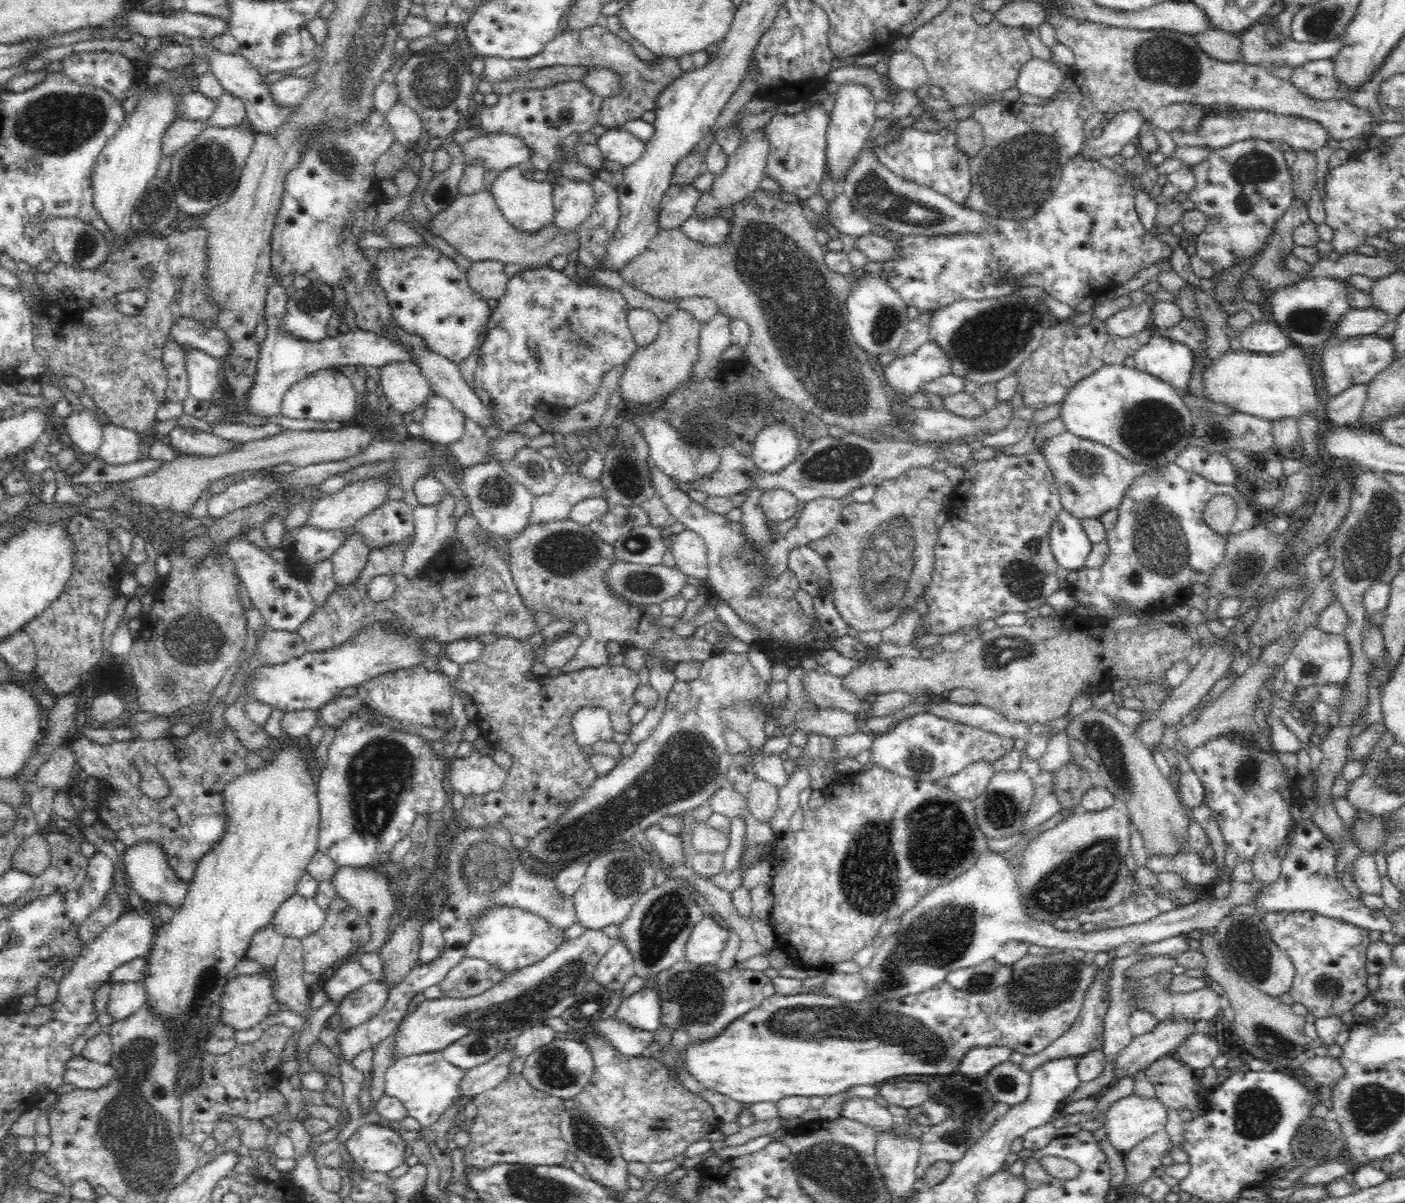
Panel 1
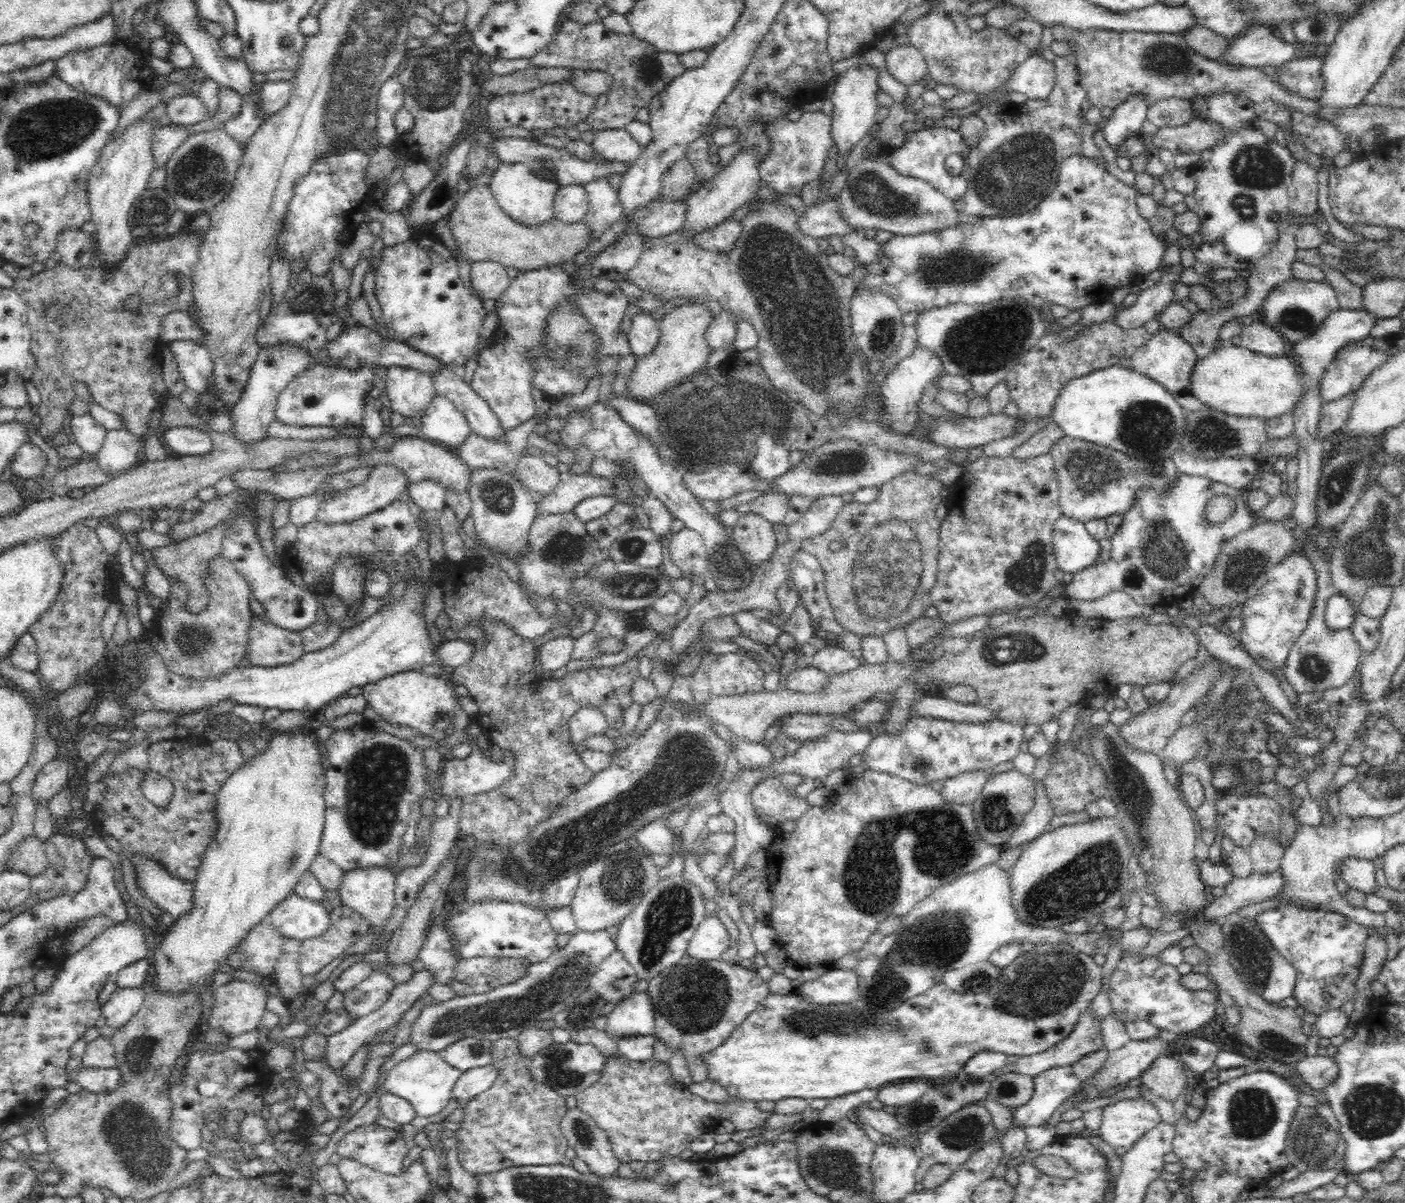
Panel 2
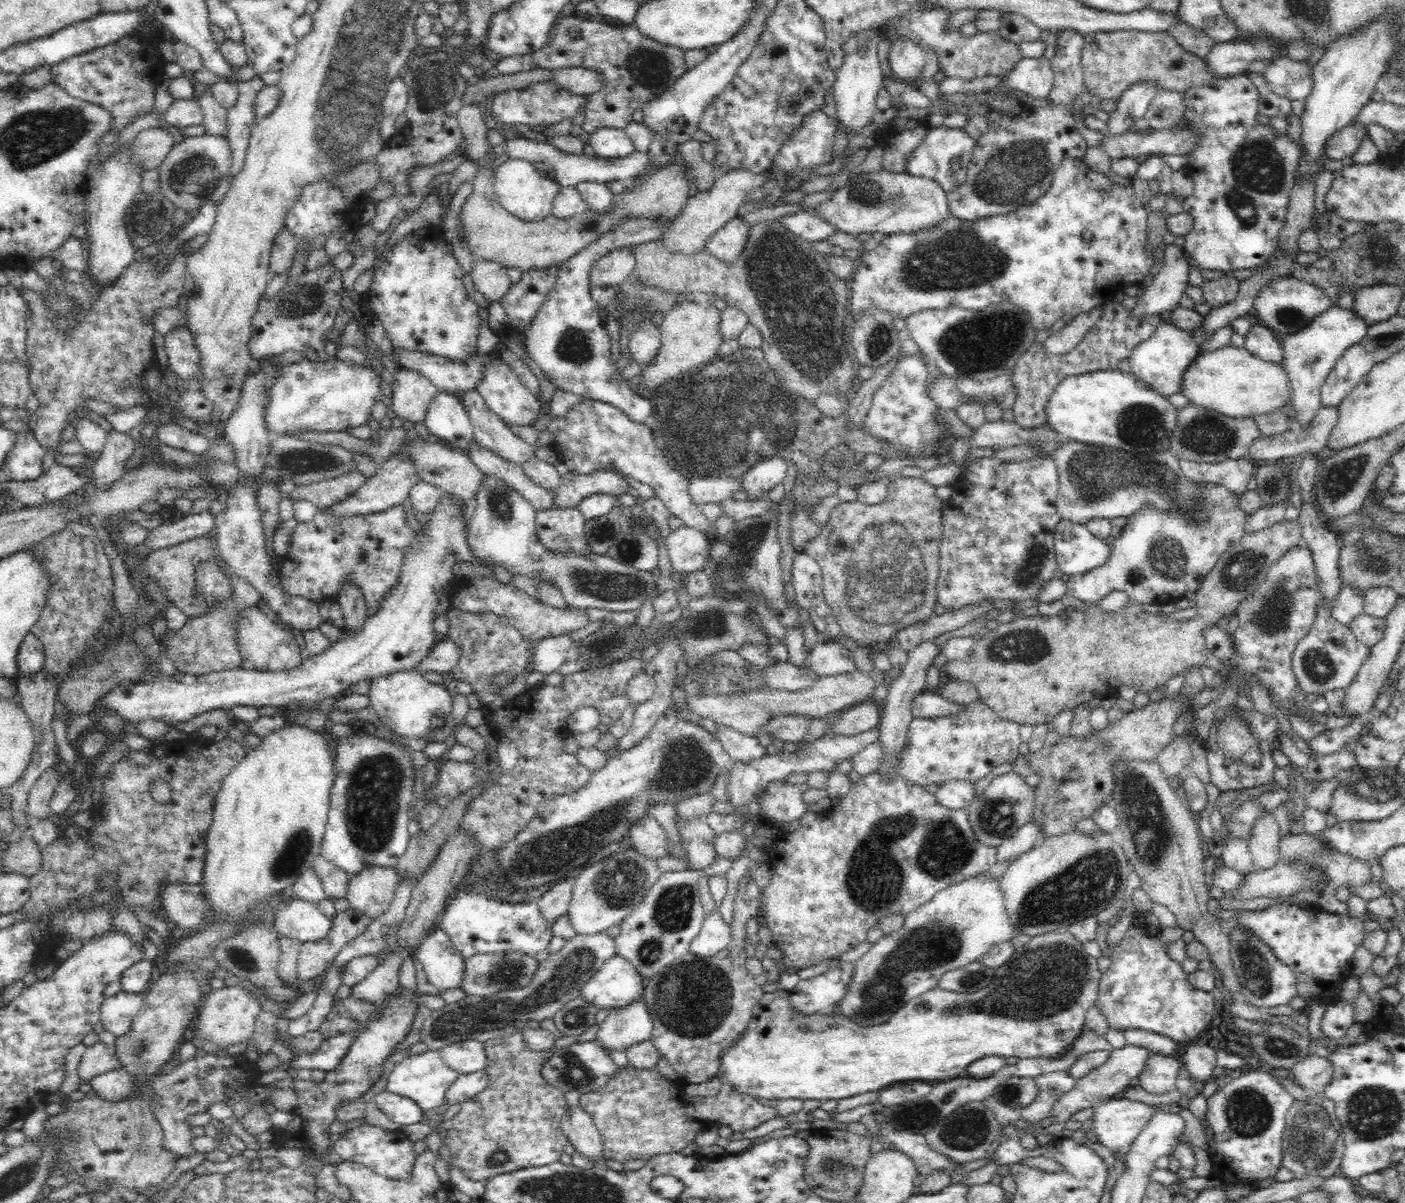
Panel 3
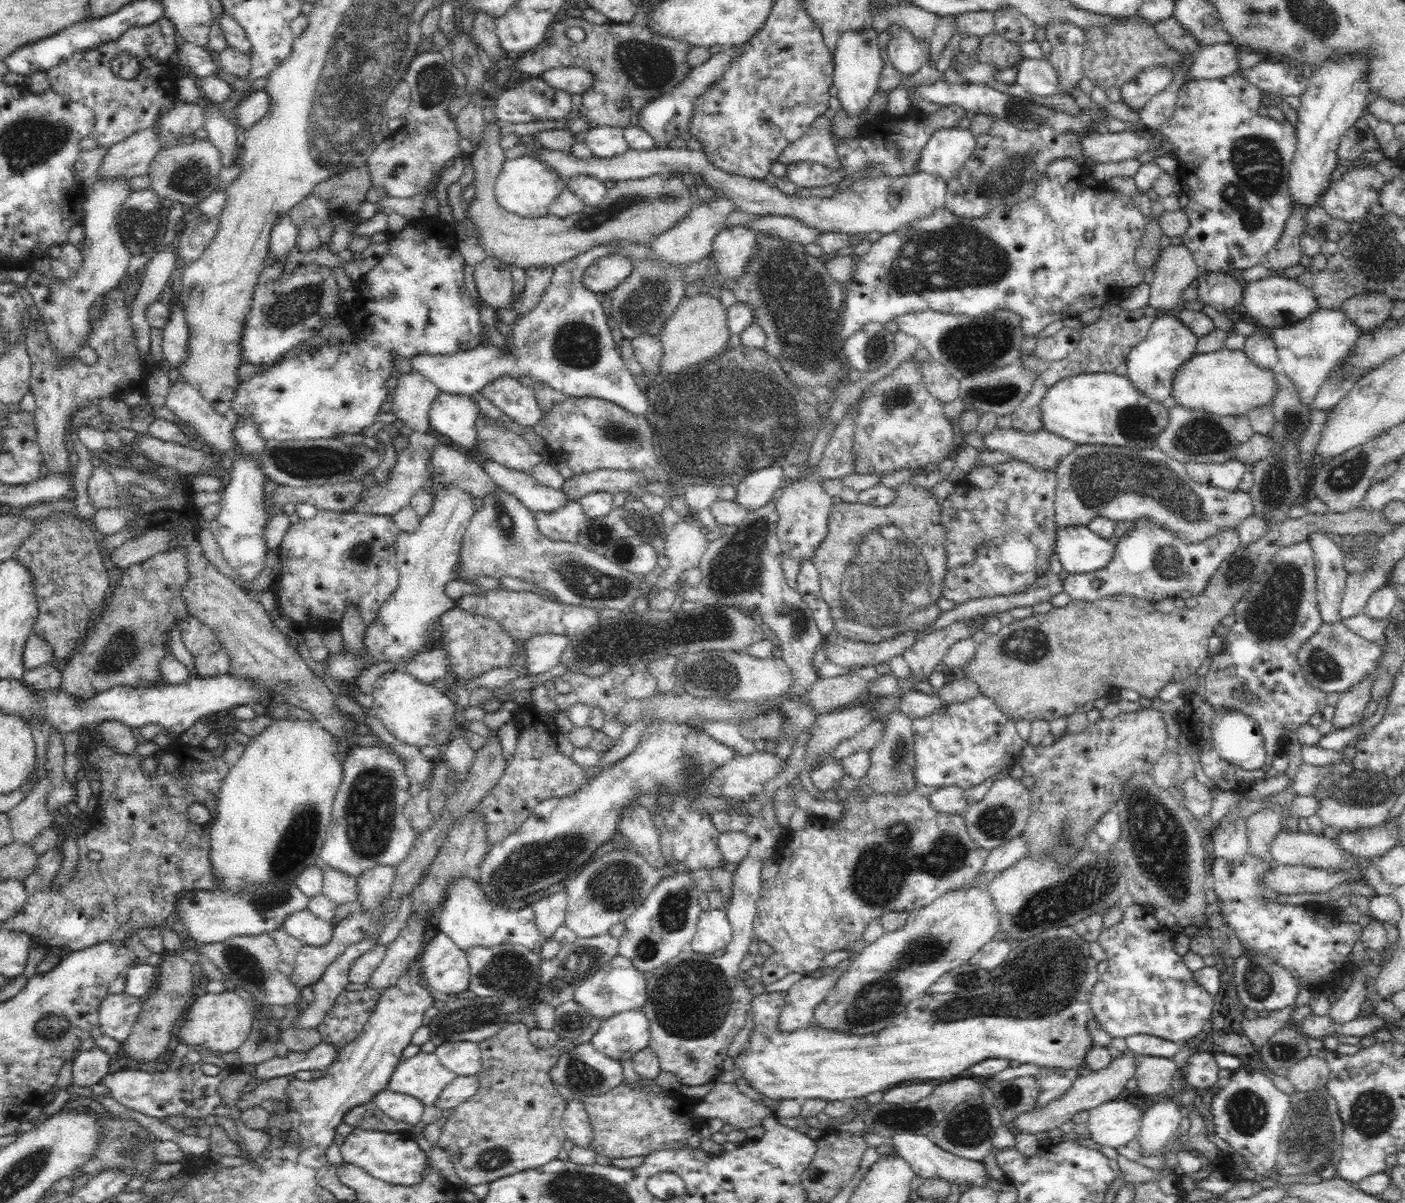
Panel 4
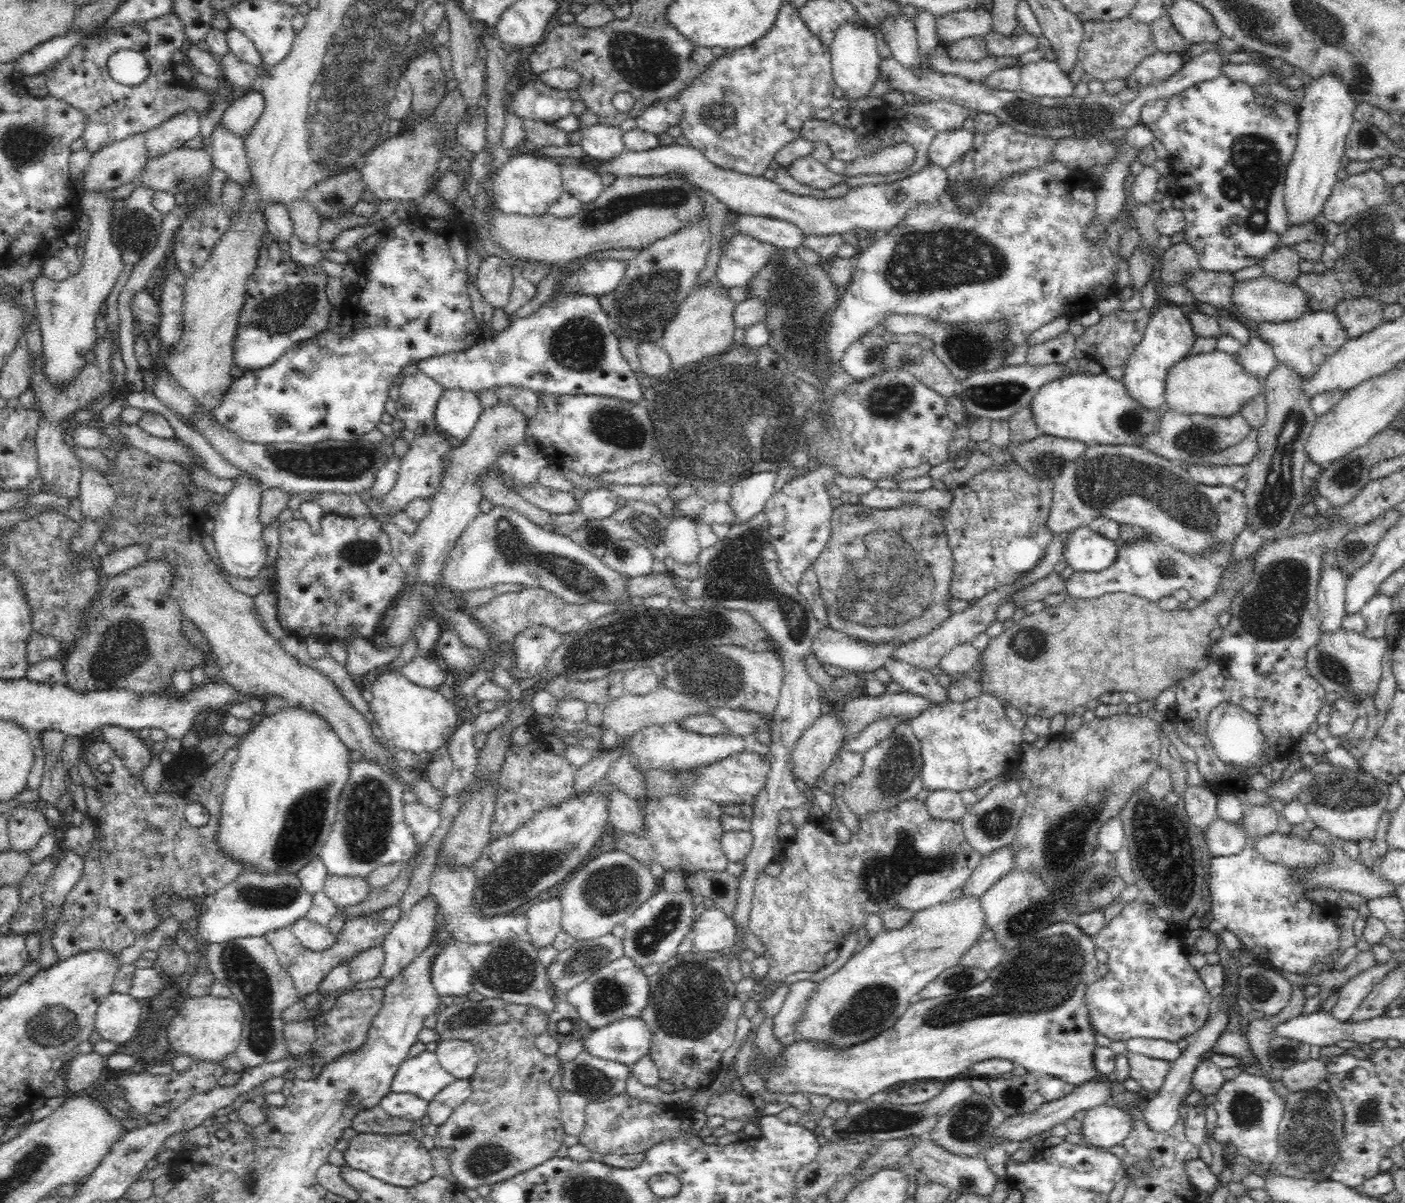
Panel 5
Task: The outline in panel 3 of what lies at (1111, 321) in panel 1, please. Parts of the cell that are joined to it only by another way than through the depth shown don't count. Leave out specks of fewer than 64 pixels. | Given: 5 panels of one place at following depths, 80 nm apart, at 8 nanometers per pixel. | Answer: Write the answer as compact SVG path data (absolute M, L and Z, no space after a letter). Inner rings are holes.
M1163 245L1161 256L1164 263L1148 288L1136 290L1136 304L1130 308L1132 317L1158 315L1178 306L1180 296L1188 284L1188 268L1192 260L1185 250L1177 245Z

